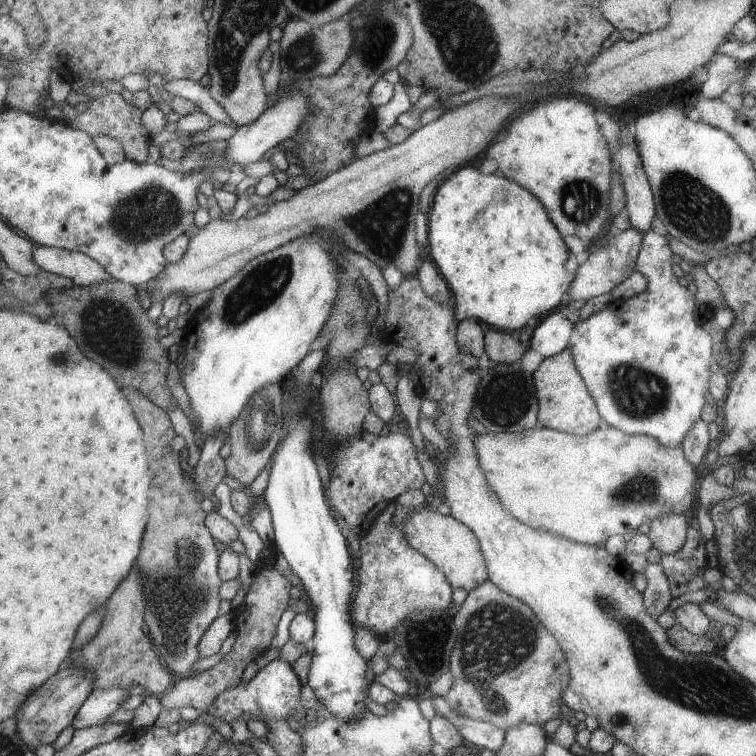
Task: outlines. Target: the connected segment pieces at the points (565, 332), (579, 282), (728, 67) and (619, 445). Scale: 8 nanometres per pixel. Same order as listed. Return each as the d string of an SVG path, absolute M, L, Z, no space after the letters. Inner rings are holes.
M560 310L551 311L539 319L539 325L531 336L531 348L546 357L558 354L569 346L574 324Z
M631 227L625 231L616 231L612 238L596 252L590 253L588 259L578 267L576 278L568 291L568 302L573 300L586 300L600 294L610 292L623 280L626 280L634 270L644 233Z
M716 53L707 65L707 80L701 86L701 93L708 99L718 99L730 86L730 74L741 66L734 57Z
M542 428L542 430L523 430L517 433L490 433L487 432L486 435L479 435L475 438L475 449L478 452L480 464L483 471L486 473L487 483L491 485L495 492L499 495L499 499L502 501L503 505L520 520L524 520L524 524L530 524L534 528L544 528L548 532L553 532L563 536L564 538L579 542L588 543L593 545L598 545L598 542L606 542L606 538L610 534L614 534L612 530L608 532L608 522L614 524L614 510L616 508L628 508L628 512L632 512L632 522L634 526L642 522L648 522L648 520L654 520L659 518L660 515L667 515L670 513L685 513L694 498L696 498L696 480L698 480L698 474L694 470L694 466L684 458L682 454L682 445L676 445L675 447L669 447L668 445L663 445L657 438L653 436L628 436L616 428L598 428L591 433L584 436L578 436L574 433L567 433L564 431L559 431L558 429Z

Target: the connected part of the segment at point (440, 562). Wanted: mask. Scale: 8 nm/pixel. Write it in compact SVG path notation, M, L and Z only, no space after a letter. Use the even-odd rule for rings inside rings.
M420 506L415 508L409 520L400 525L400 528L405 532L411 547L438 565L454 588L464 588L470 592L489 580L487 561L479 537L468 528L468 525L456 520L452 515L442 516L436 510Z

